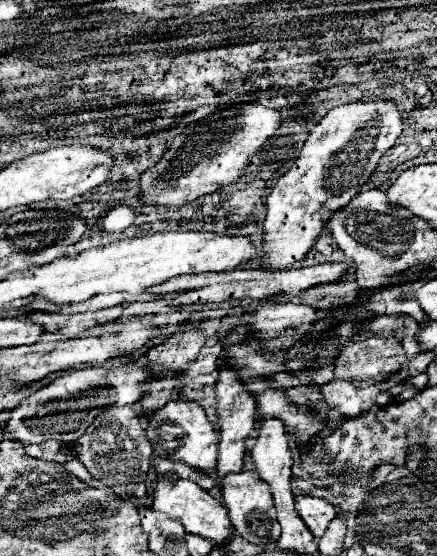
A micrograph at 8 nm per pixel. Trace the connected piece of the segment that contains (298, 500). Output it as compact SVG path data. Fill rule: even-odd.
M307 494L295 496L295 508L299 514L303 514L303 522L315 534L315 538L321 538L325 534L329 522L337 516L335 508L327 500L307 496Z

